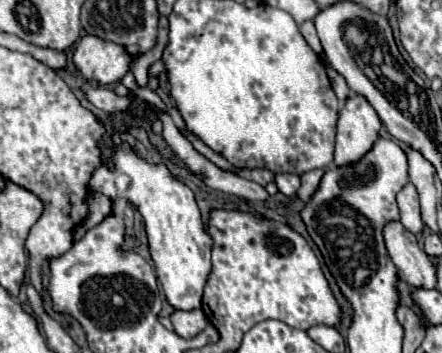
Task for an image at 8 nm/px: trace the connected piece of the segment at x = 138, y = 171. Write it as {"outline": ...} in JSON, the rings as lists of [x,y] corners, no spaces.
{"outline":[[[127,143],[115,149],[112,160],[113,170],[106,165],[98,167],[90,177],[88,189],[104,195],[114,195],[116,191],[116,197],[112,199],[118,199],[120,191],[116,189],[116,181],[120,175],[129,178],[130,187],[124,191],[124,197],[132,201],[132,205],[138,207],[144,217],[150,255],[154,261],[156,277],[162,283],[166,301],[178,311],[200,309],[204,287],[212,273],[210,251],[214,243],[202,223],[200,209],[194,201],[194,193],[184,183],[176,181],[164,165],[150,165],[144,159],[140,159]]]}

